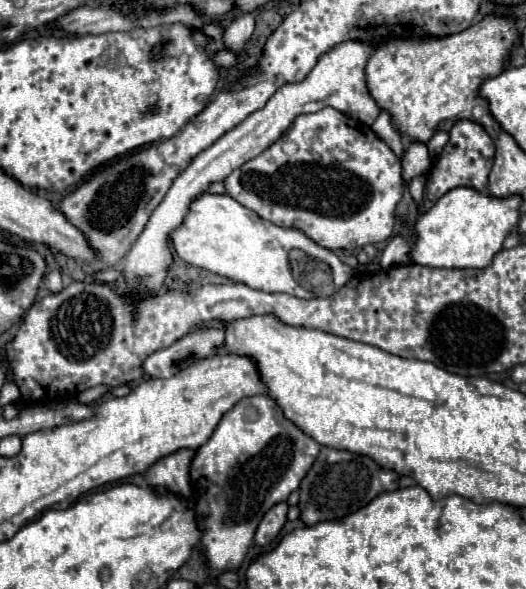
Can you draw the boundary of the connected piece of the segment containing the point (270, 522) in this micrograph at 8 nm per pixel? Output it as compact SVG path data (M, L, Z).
M277 503L275 507L271 507L265 513L265 517L261 519L261 523L257 527L257 533L255 533L255 543L257 545L271 543L277 537L277 533L283 527L283 523L287 521L287 511L289 511L287 503Z

